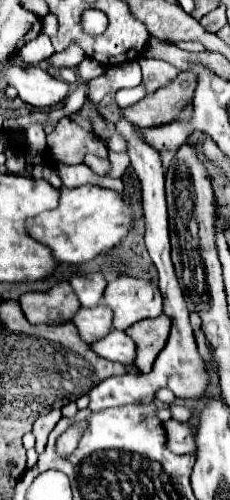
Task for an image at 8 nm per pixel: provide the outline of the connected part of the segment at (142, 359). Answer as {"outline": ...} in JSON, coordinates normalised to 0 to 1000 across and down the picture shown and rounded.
{"outline":[[[687,632],[687,636],[635,636],[548,660],[548,668],[591,684],[591,732],[609,744],[652,744],[670,716],[696,708],[696,700],[722,692],[722,680],[739,672],[739,636]]]}

